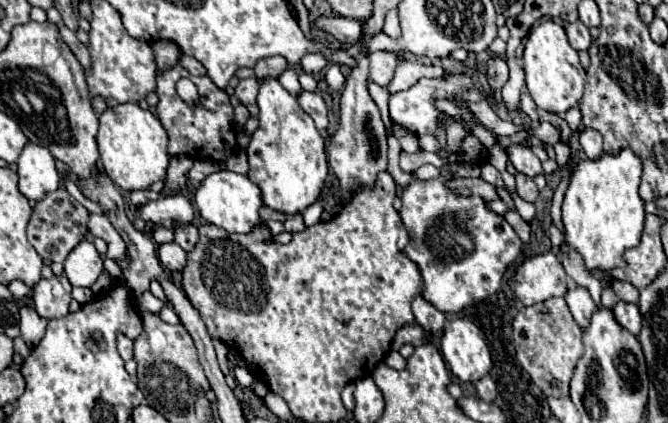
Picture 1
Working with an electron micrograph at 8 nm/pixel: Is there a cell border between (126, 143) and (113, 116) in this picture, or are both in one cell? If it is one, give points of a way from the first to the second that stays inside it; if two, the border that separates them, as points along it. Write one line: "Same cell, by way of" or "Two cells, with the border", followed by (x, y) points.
Same cell, by way of (116, 130)

